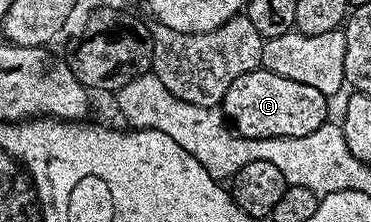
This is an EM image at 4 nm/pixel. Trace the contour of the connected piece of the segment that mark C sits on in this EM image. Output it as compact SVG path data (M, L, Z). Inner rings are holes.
M259 67L235 78L219 107L236 135L247 139L283 139L309 135L323 126L331 116L329 104L326 96L312 86L291 82L291 78L282 78L280 74L271 74L266 68Z

